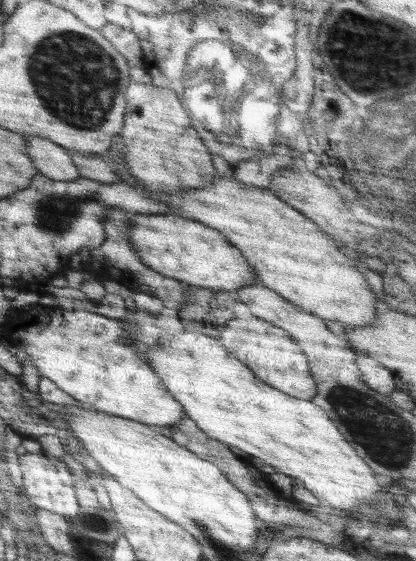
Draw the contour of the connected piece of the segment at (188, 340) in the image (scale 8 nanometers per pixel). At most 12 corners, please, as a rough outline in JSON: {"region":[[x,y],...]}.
{"region":[[115,319],[207,436],[331,506],[384,488],[319,406],[219,340]]}

